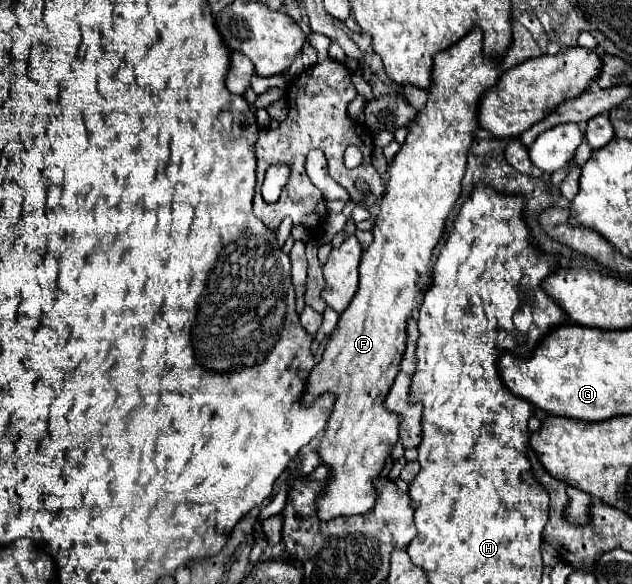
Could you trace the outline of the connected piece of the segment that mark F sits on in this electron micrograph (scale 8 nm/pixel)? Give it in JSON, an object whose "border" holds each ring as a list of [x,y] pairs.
{"border":[[[475,27],[461,41],[451,45],[449,49],[437,53],[433,59],[433,85],[429,89],[427,105],[417,113],[417,125],[409,127],[407,141],[397,151],[395,159],[389,165],[389,181],[387,191],[381,199],[379,213],[373,225],[373,243],[363,251],[359,265],[359,289],[351,301],[351,305],[343,311],[337,329],[333,331],[329,343],[325,345],[325,353],[321,363],[317,363],[307,377],[305,393],[301,397],[301,405],[313,405],[317,397],[323,393],[335,395],[335,403],[331,409],[329,423],[323,431],[323,439],[319,445],[319,459],[323,465],[329,465],[331,473],[325,489],[317,495],[317,517],[333,519],[339,515],[365,515],[375,503],[375,477],[385,467],[385,461],[391,455],[399,439],[399,417],[389,413],[383,407],[383,399],[393,385],[397,375],[397,365],[405,351],[405,327],[413,311],[417,309],[417,293],[427,285],[431,275],[431,255],[433,249],[445,229],[445,219],[453,209],[459,193],[461,181],[467,165],[467,151],[471,147],[471,131],[479,127],[477,123],[477,103],[481,95],[497,83],[499,71],[495,69],[497,61],[487,59],[481,51],[483,33]]]}

